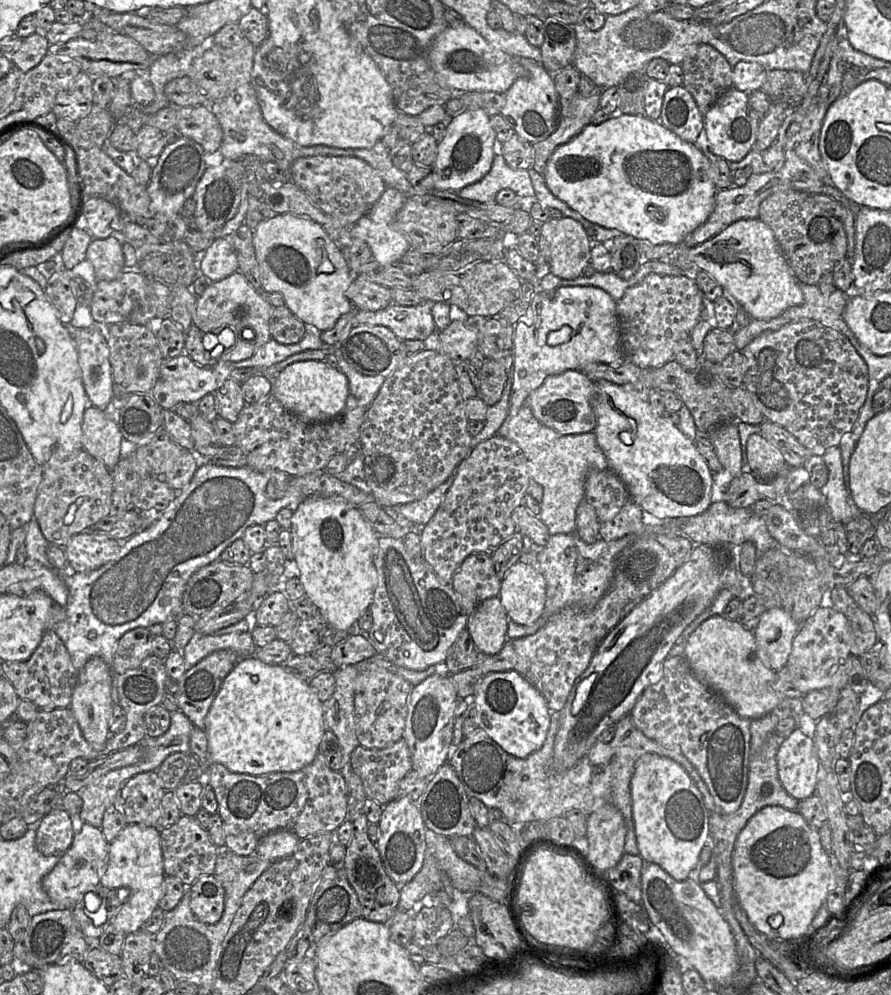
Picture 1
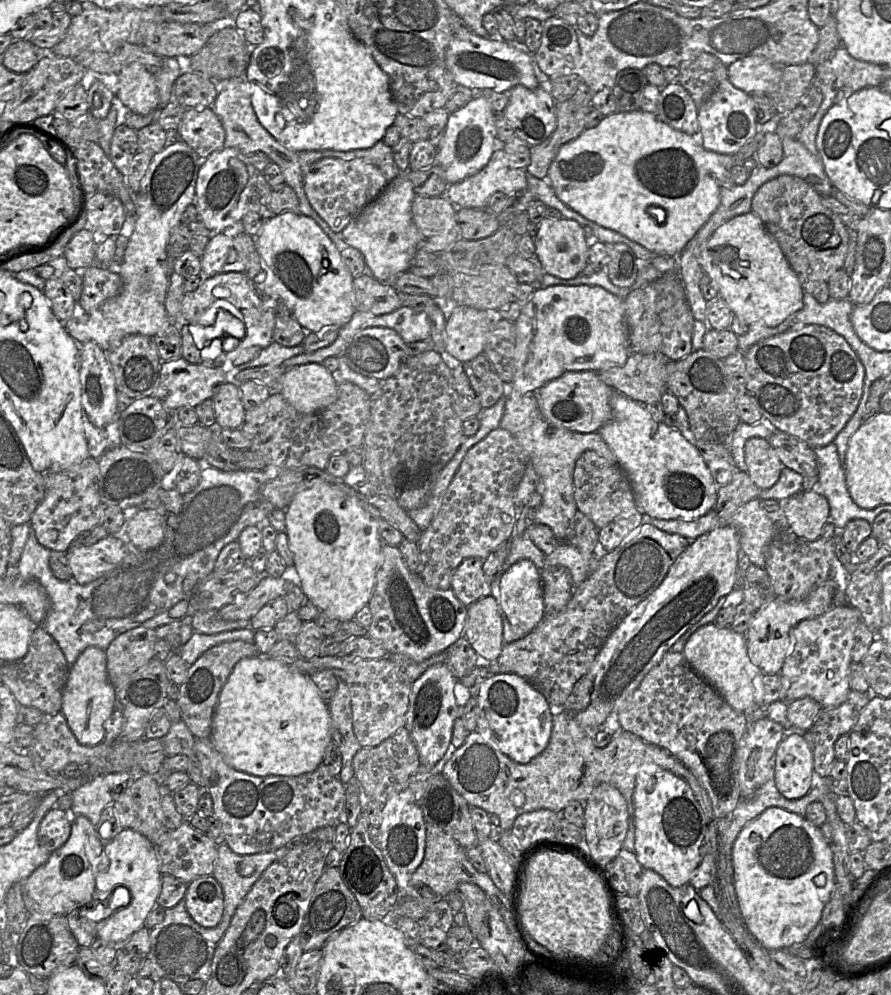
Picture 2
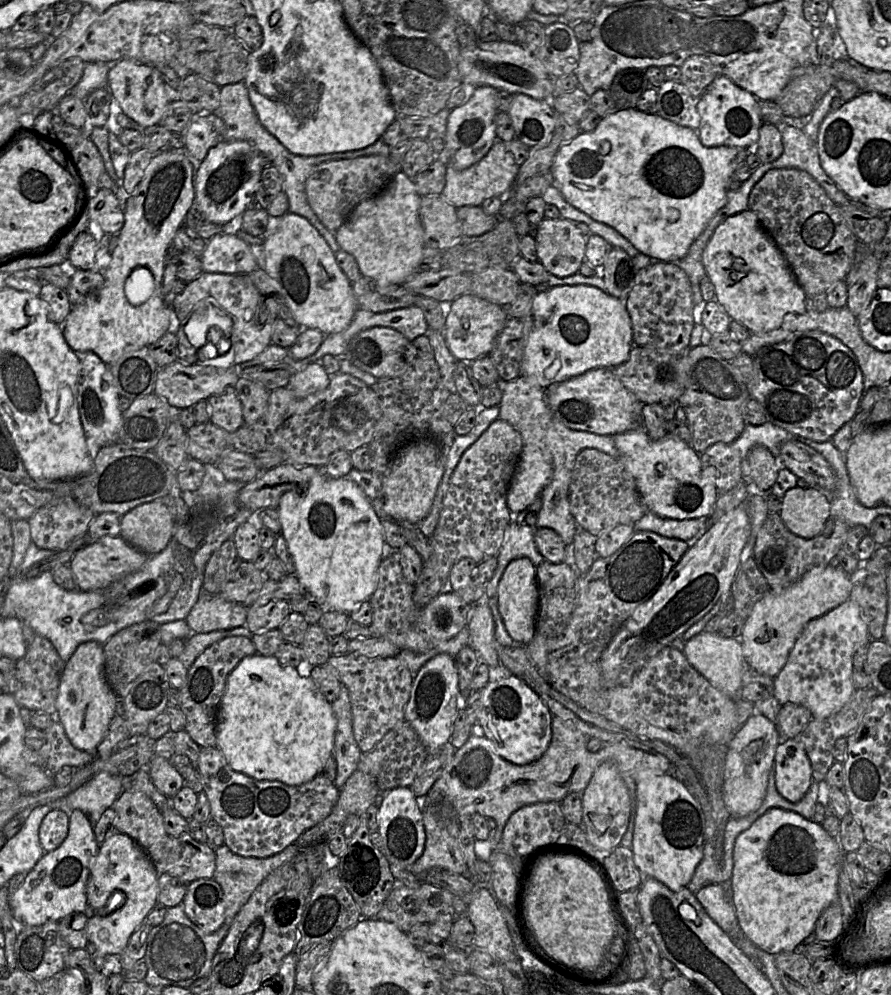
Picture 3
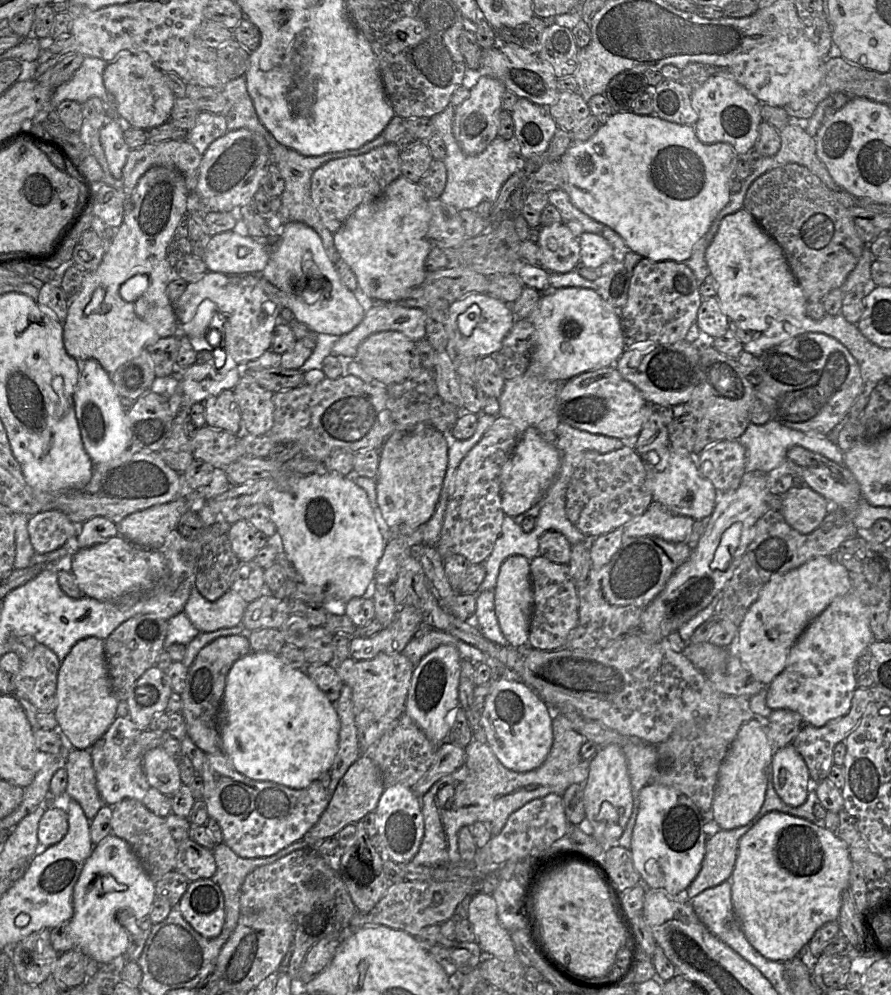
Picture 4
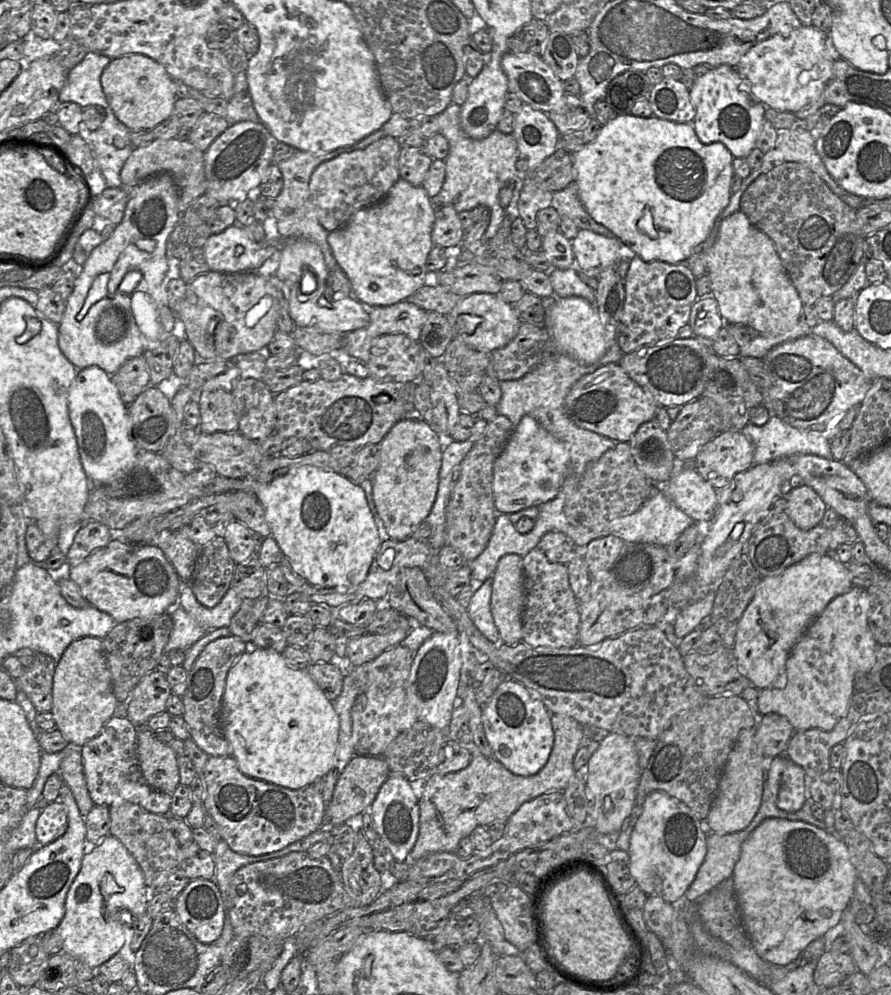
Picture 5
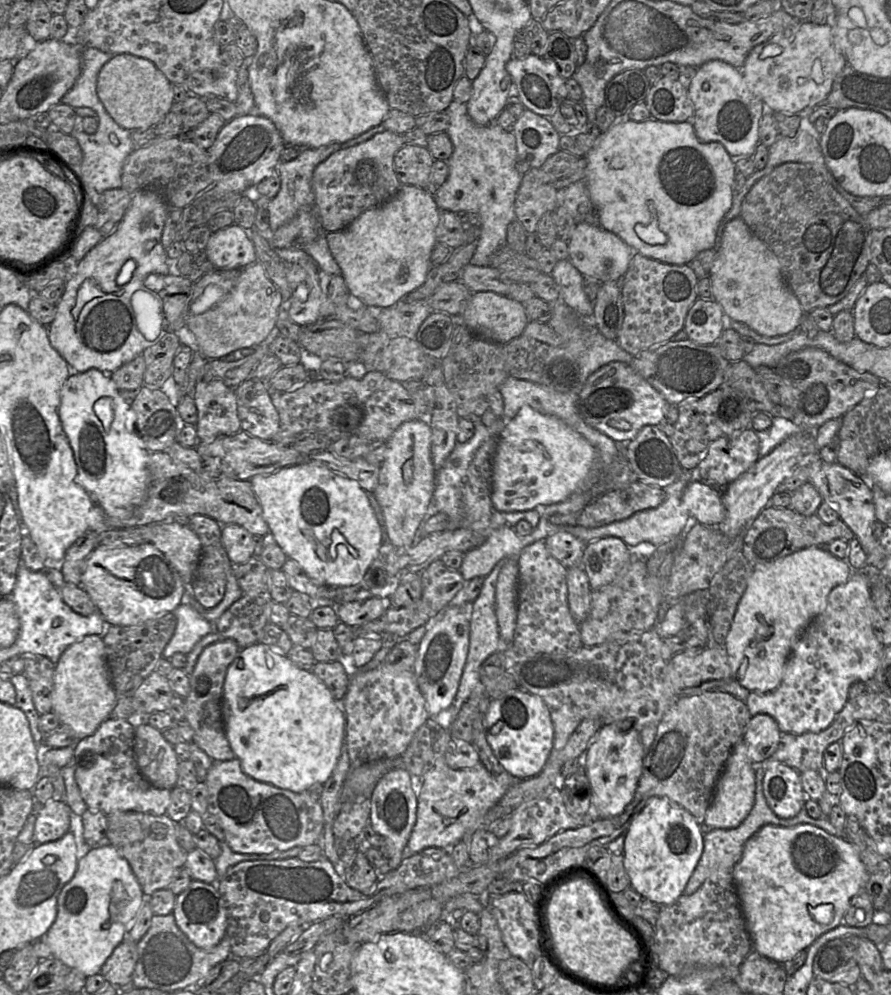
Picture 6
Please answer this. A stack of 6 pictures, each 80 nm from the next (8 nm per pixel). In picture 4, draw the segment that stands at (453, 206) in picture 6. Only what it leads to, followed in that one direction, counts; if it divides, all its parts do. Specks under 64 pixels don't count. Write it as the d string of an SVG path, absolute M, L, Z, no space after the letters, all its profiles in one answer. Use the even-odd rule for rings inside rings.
M448 105L442 112L431 118L435 133L443 139L446 146L446 155L443 162L447 170L447 180L439 199L454 206L458 211L463 209L474 210L483 201L495 203L504 183L518 169L513 159L510 142L499 136L481 153L476 155L466 154L453 134L454 113L455 107Z

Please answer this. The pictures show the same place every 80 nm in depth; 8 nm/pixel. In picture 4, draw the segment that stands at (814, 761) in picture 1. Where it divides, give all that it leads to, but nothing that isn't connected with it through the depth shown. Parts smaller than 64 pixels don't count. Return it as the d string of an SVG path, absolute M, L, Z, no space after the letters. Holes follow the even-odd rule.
M792 743L774 750L770 768L779 798L791 807L804 804L812 791L812 781L805 761Z

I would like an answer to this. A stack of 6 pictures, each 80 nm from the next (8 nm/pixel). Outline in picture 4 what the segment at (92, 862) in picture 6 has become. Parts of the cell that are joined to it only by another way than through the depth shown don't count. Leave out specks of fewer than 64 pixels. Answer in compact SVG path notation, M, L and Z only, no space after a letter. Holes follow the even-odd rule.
M109 834L94 846L73 889L74 913L69 923L74 936L74 949L79 949L99 964L110 963L124 955L129 932L118 922L117 914L129 910L137 921L147 919L155 897L155 882L130 845Z

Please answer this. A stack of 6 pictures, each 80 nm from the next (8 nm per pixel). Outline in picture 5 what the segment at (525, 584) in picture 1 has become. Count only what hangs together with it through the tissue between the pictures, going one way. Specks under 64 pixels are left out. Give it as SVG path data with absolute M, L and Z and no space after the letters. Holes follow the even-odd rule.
M503 556L493 574L491 612L502 642L514 646L522 641L525 605L523 557Z

